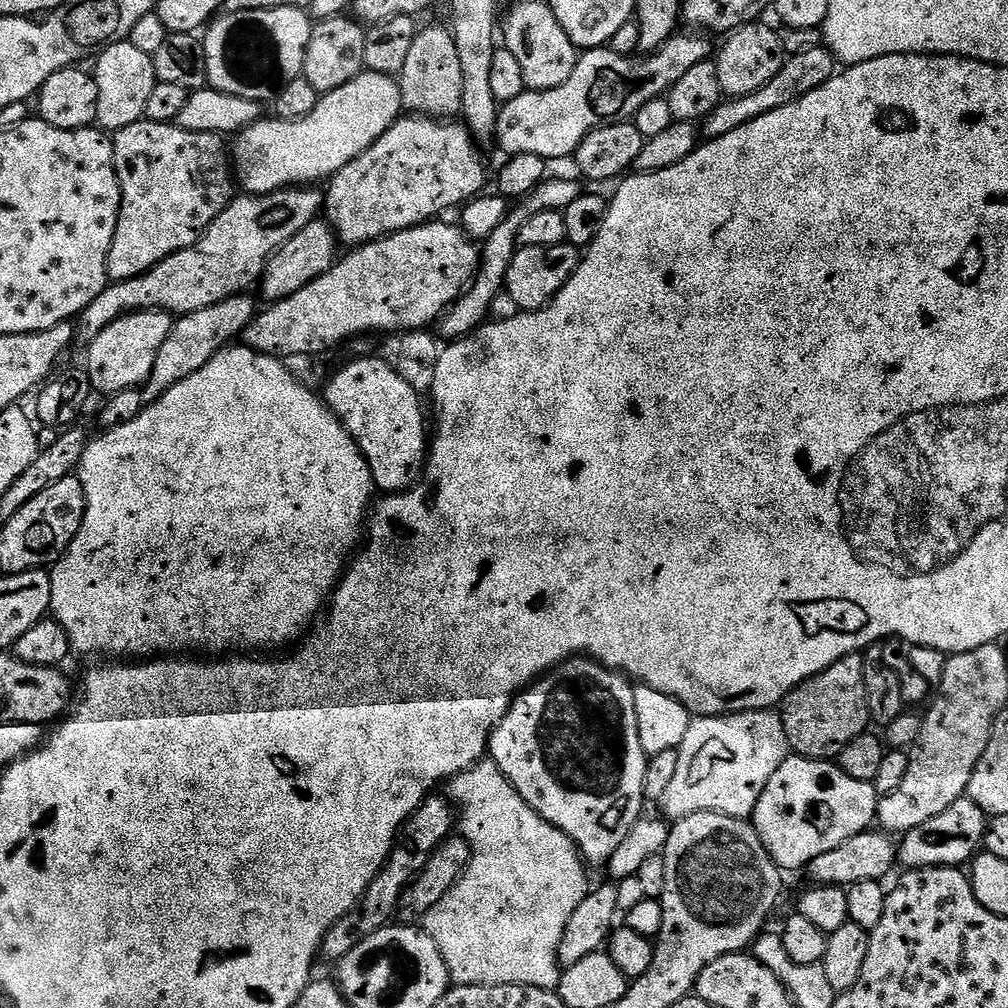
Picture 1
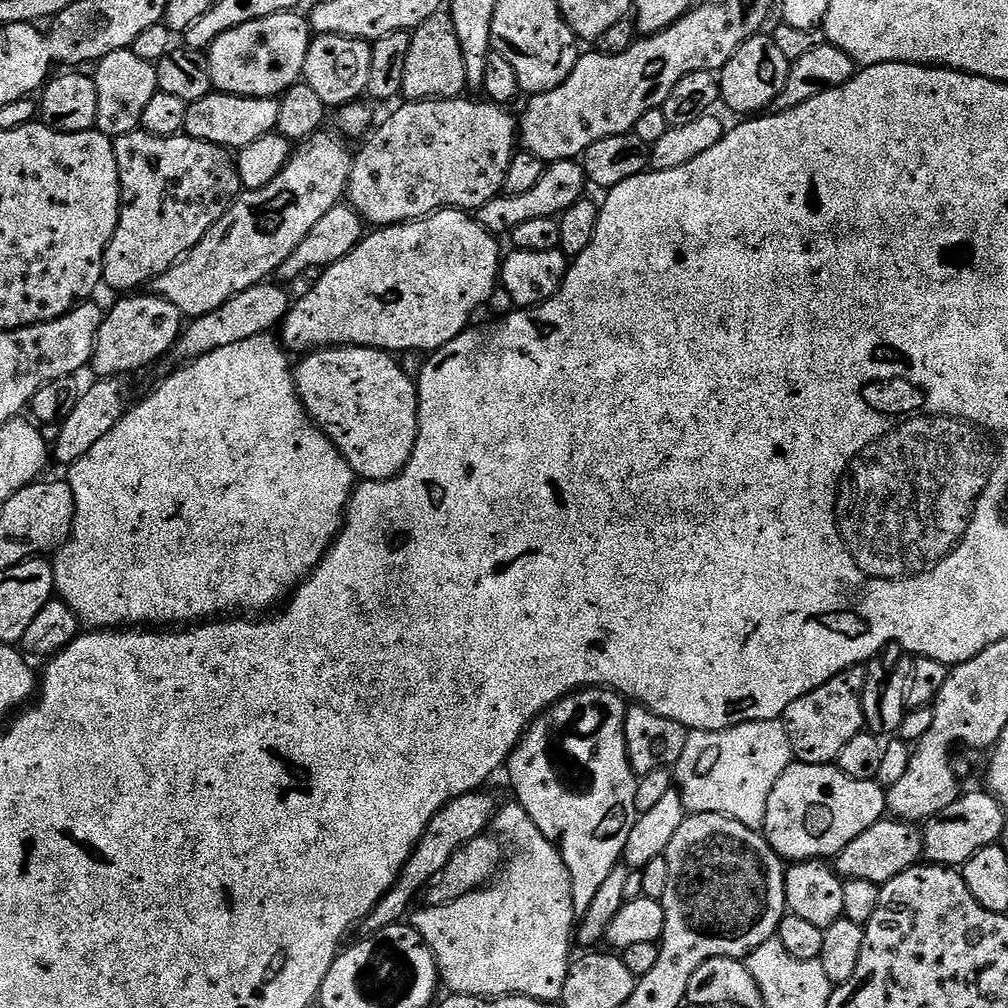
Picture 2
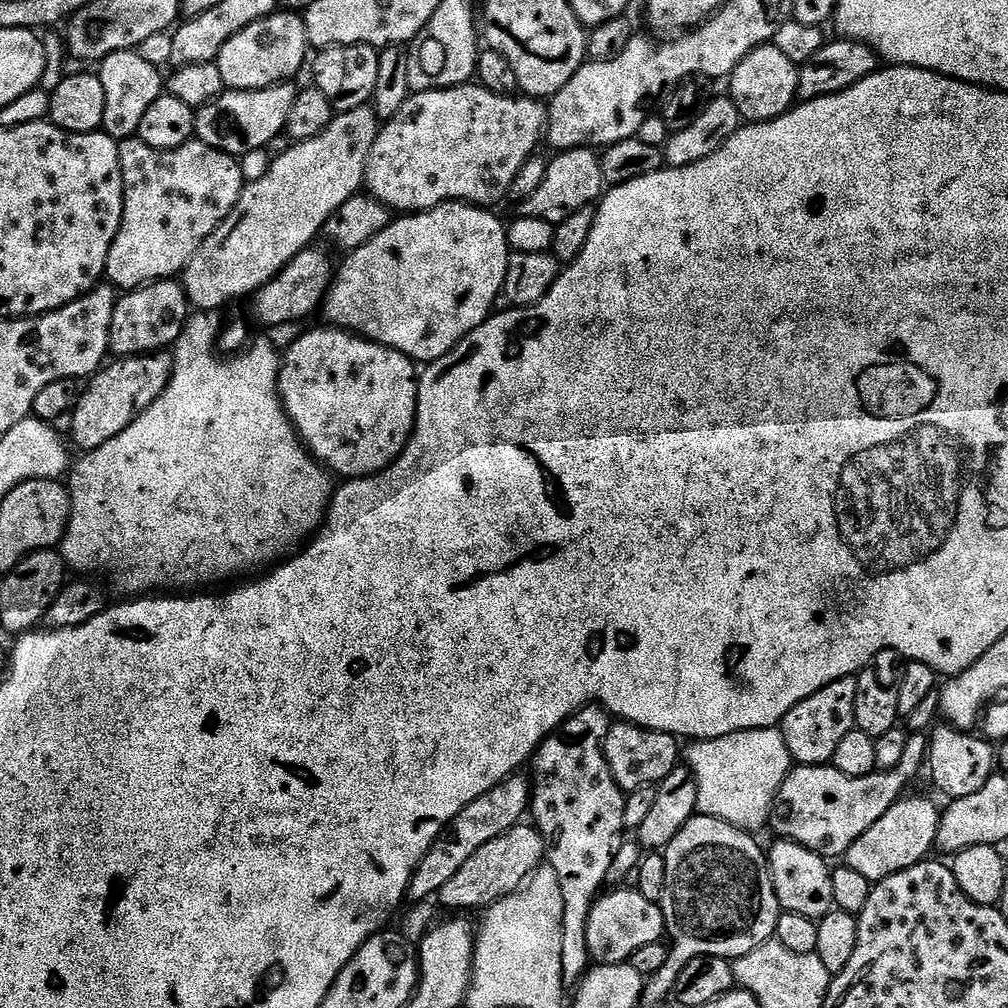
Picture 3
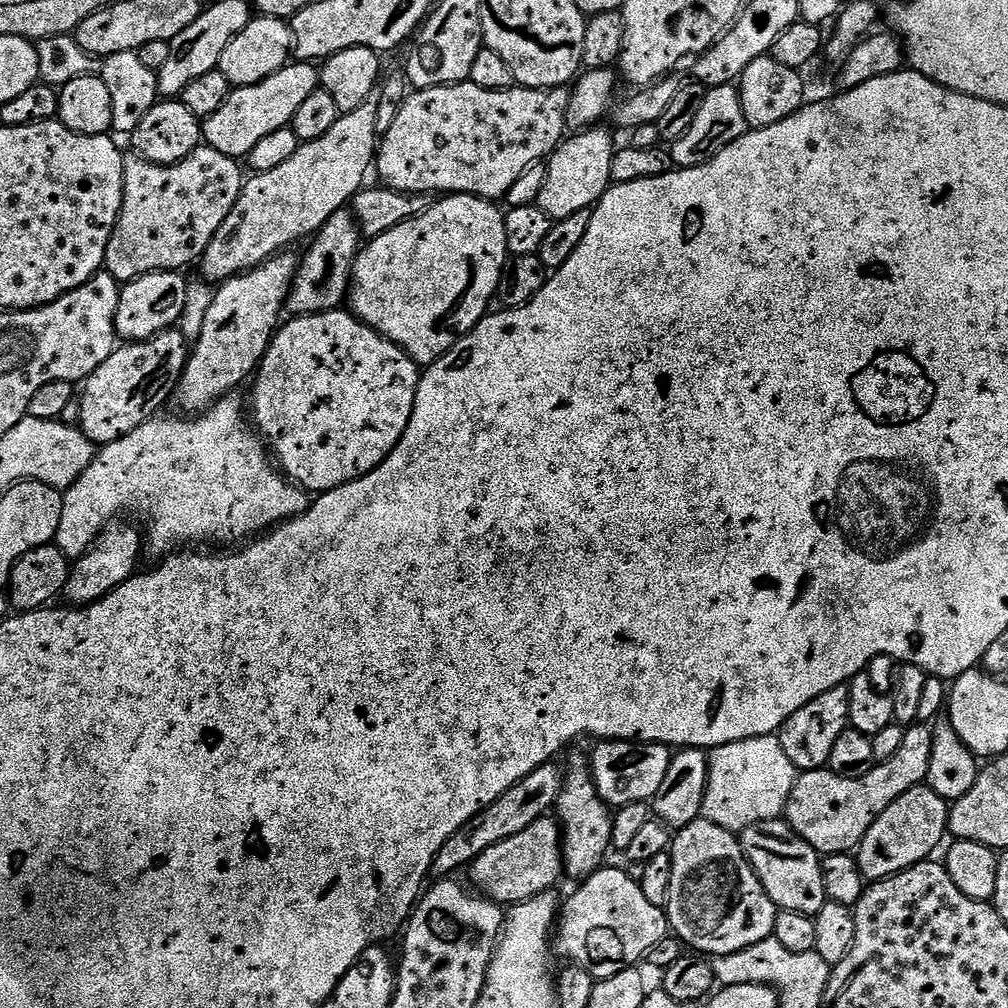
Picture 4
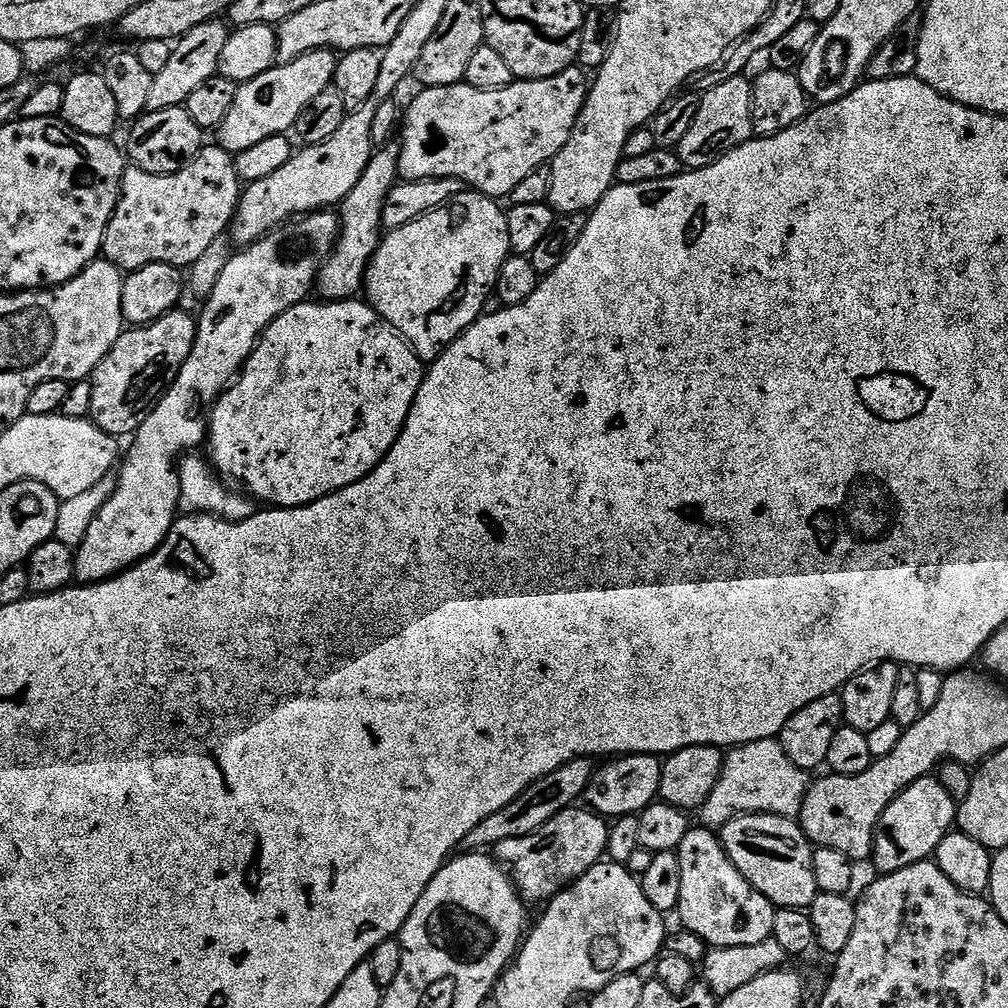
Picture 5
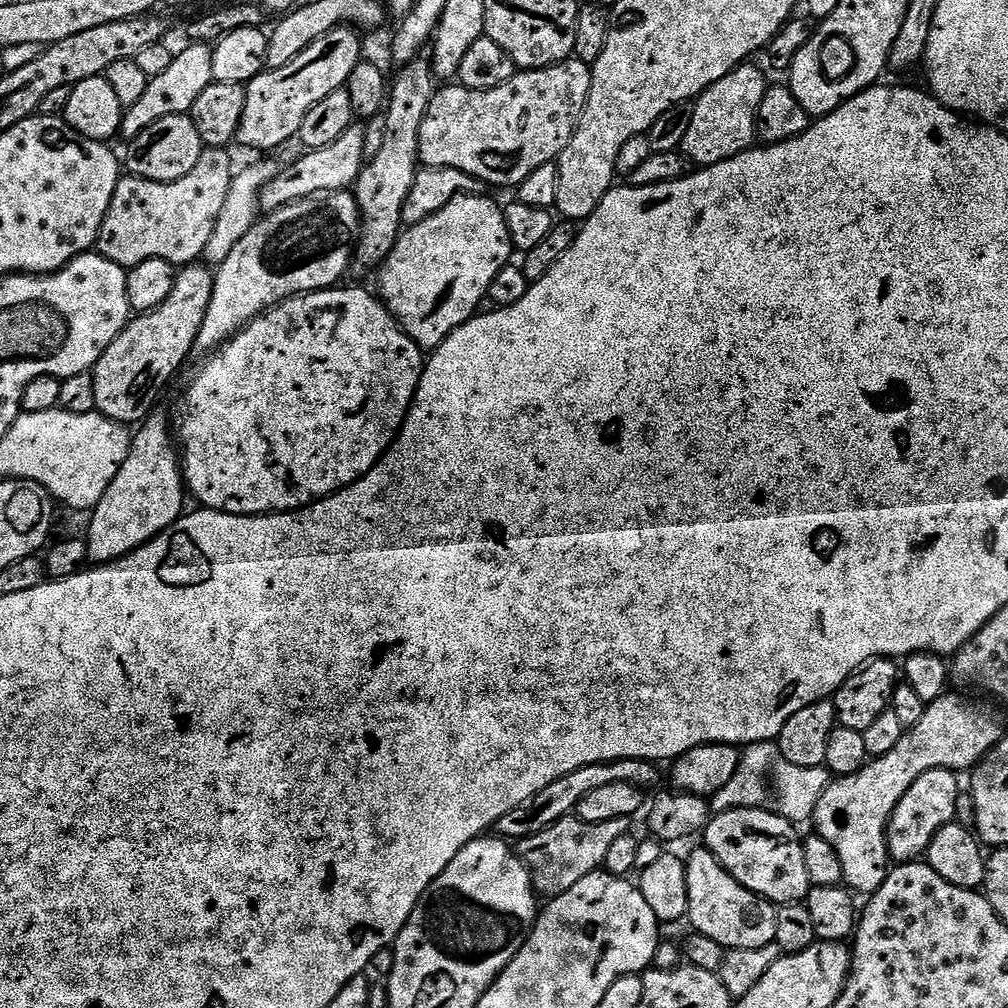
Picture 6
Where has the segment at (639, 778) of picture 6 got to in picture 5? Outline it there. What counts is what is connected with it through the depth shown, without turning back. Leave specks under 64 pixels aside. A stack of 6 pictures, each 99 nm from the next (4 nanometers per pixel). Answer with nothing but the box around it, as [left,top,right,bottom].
[463,756,597,852]

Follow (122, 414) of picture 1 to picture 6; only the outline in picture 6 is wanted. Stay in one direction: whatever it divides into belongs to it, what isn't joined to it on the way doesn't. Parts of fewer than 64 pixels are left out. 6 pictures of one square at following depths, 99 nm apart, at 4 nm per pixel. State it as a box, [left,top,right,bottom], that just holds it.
[354,58,438,272]

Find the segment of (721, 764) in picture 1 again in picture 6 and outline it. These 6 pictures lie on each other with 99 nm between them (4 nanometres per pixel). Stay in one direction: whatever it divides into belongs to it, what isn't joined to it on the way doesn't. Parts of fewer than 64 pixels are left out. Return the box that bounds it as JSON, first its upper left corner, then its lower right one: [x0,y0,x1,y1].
[710,743,830,826]

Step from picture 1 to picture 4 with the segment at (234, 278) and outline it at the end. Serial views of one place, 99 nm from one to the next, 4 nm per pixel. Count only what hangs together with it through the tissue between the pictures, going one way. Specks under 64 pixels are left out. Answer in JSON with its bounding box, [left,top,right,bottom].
[198,86,382,282]

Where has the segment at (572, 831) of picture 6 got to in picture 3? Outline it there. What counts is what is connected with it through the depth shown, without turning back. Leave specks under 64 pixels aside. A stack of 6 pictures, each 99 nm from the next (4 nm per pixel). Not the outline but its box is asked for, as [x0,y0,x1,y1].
[438,822,546,908]

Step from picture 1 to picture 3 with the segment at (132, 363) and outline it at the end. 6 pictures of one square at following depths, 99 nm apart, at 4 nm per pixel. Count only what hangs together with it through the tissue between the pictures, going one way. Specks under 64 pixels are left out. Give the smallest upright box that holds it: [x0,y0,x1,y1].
[108,280,190,358]

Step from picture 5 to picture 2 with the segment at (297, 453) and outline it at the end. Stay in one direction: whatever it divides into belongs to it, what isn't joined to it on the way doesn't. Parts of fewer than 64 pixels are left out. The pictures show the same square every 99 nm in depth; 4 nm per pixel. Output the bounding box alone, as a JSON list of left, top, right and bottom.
[294,346,420,481]

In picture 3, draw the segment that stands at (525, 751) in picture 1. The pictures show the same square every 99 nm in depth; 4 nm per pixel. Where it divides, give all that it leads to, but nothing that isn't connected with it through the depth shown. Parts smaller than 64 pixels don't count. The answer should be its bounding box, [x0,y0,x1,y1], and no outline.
[530,707,626,986]

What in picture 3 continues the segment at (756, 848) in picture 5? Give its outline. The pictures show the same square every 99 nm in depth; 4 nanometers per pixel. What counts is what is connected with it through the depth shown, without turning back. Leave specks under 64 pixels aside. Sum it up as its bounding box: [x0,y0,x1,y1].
[766,838,836,922]

